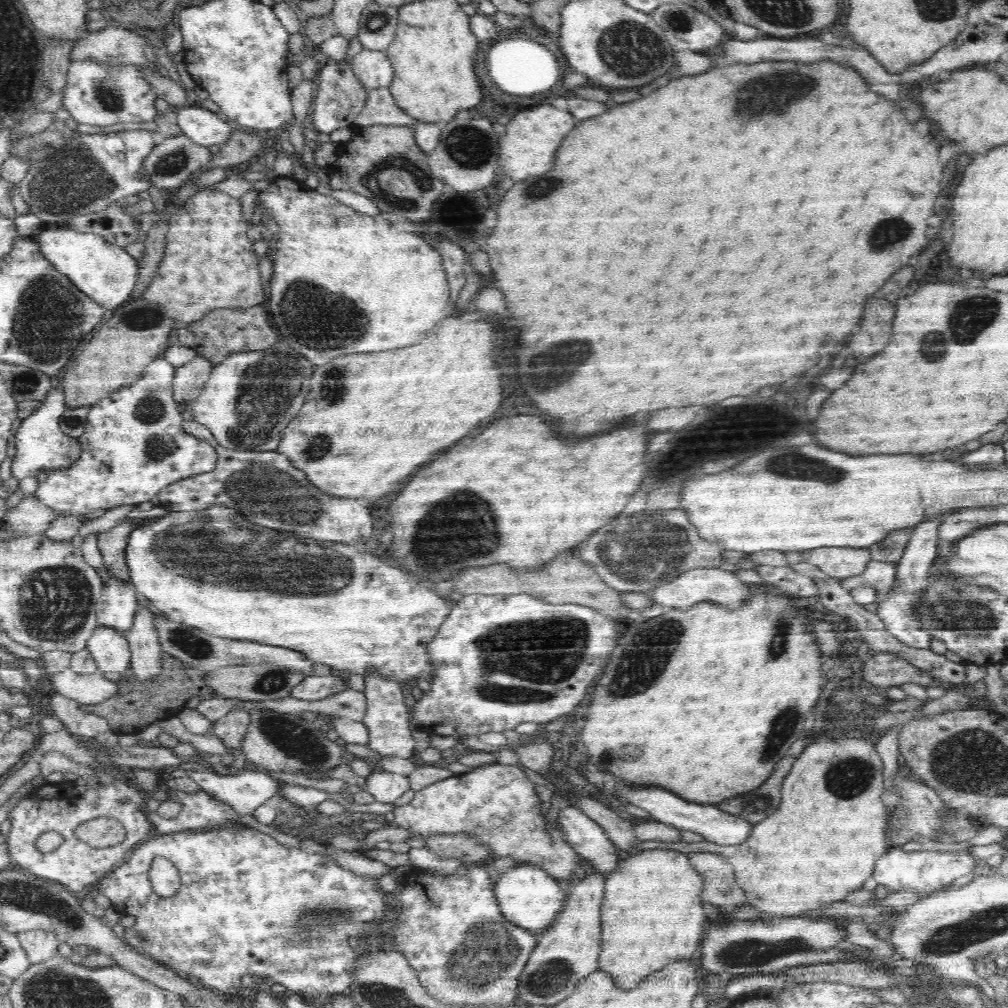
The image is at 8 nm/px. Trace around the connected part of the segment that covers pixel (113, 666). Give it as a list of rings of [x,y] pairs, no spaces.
[[[97,625],[86,647],[96,661],[97,672],[104,676],[116,677],[130,667],[127,638],[114,627]]]

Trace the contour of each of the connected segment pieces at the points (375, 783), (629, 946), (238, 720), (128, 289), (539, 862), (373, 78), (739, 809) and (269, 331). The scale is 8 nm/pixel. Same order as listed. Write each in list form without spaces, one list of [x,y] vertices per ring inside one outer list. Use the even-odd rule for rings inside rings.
[[[386,770],[371,772],[366,777],[366,791],[374,796],[376,802],[382,804],[396,804],[396,800],[410,790],[408,777]]]
[[[650,849],[634,855],[625,855],[619,866],[605,880],[604,902],[600,908],[602,916],[602,950],[600,964],[602,972],[608,972],[618,988],[632,990],[636,988],[648,974],[676,962],[691,960],[696,957],[702,940],[706,938],[709,920],[702,908],[702,877],[689,863],[686,854],[666,849]]]
[[[236,706],[226,716],[213,724],[213,734],[234,752],[240,751],[242,740],[250,726],[250,713]]]
[[[53,225],[34,237],[42,255],[56,267],[56,271],[66,275],[71,284],[104,308],[114,310],[133,295],[139,263],[125,249],[108,243],[103,236],[76,231],[70,226]]]
[[[495,762],[473,771],[454,774],[416,791],[406,806],[397,805],[393,823],[406,829],[412,837],[428,839],[433,835],[461,834],[488,845],[490,858],[515,858],[518,863],[544,869],[556,881],[567,880],[586,861],[557,830],[558,820],[548,824],[542,814],[542,800],[520,767]]]
[[[363,48],[351,58],[350,66],[368,91],[389,87],[394,78],[394,67],[383,51]]]
[[[791,754],[786,755],[776,763],[772,774],[758,788],[714,806],[727,814],[746,820],[752,826],[759,825],[779,809],[782,784],[796,759]]]
[[[262,305],[250,308],[216,308],[200,320],[191,322],[188,328],[196,337],[197,355],[203,356],[215,367],[234,352],[258,352],[272,348],[278,340],[278,333],[268,319],[268,311]]]

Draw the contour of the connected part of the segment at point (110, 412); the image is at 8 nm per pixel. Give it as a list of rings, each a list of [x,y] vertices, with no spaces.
[[[163,356],[156,358],[134,382],[91,406],[84,434],[77,438],[81,448],[80,458],[68,470],[38,474],[39,486],[34,495],[40,503],[65,515],[84,515],[98,508],[109,510],[124,504],[138,505],[150,501],[169,484],[200,472],[212,472],[216,464],[214,448],[208,442],[190,436],[182,428],[180,405],[173,398],[175,370]]]

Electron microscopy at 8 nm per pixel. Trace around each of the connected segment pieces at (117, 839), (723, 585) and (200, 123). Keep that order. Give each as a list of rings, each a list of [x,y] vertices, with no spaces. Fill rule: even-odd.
[[[98,820],[88,822],[78,833],[80,840],[96,849],[110,848],[113,845],[120,844],[126,837],[124,825],[115,820]]]
[[[697,568],[684,572],[676,577],[676,580],[662,584],[651,590],[650,597],[654,603],[666,606],[666,608],[690,608],[692,604],[699,602],[715,602],[722,608],[738,609],[744,606],[744,602],[752,596],[755,587],[750,583],[742,582],[732,571],[718,568]]]
[[[192,102],[176,112],[176,115],[180,131],[187,138],[205,147],[224,144],[237,129],[221,114],[216,114]]]

